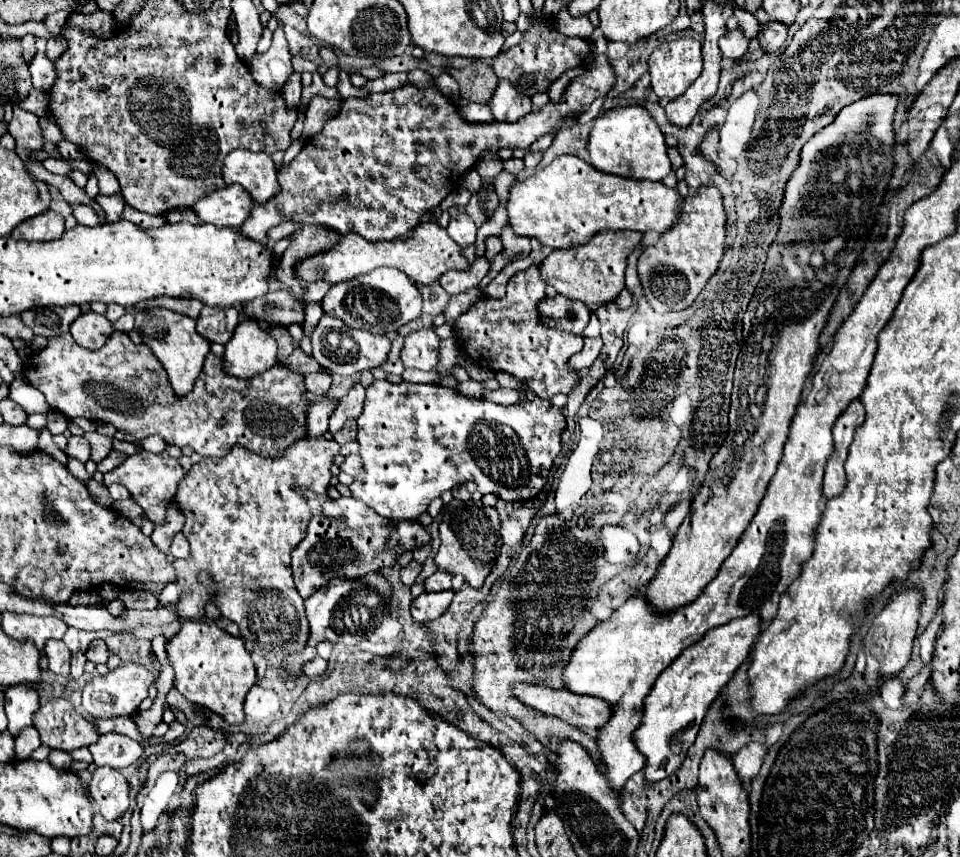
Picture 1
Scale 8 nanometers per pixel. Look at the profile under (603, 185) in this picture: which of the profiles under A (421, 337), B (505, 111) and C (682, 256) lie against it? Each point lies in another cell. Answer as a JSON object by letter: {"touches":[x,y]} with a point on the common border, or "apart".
{"A":"apart","B":"apart","C":{"touches":[677,221]}}

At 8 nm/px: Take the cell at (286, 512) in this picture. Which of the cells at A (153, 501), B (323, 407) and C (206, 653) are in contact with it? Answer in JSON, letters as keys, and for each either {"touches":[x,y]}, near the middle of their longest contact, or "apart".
{"A":{"touches":[179,487]},"B":{"touches":[313,437]},"C":{"touches":[195,619]}}

